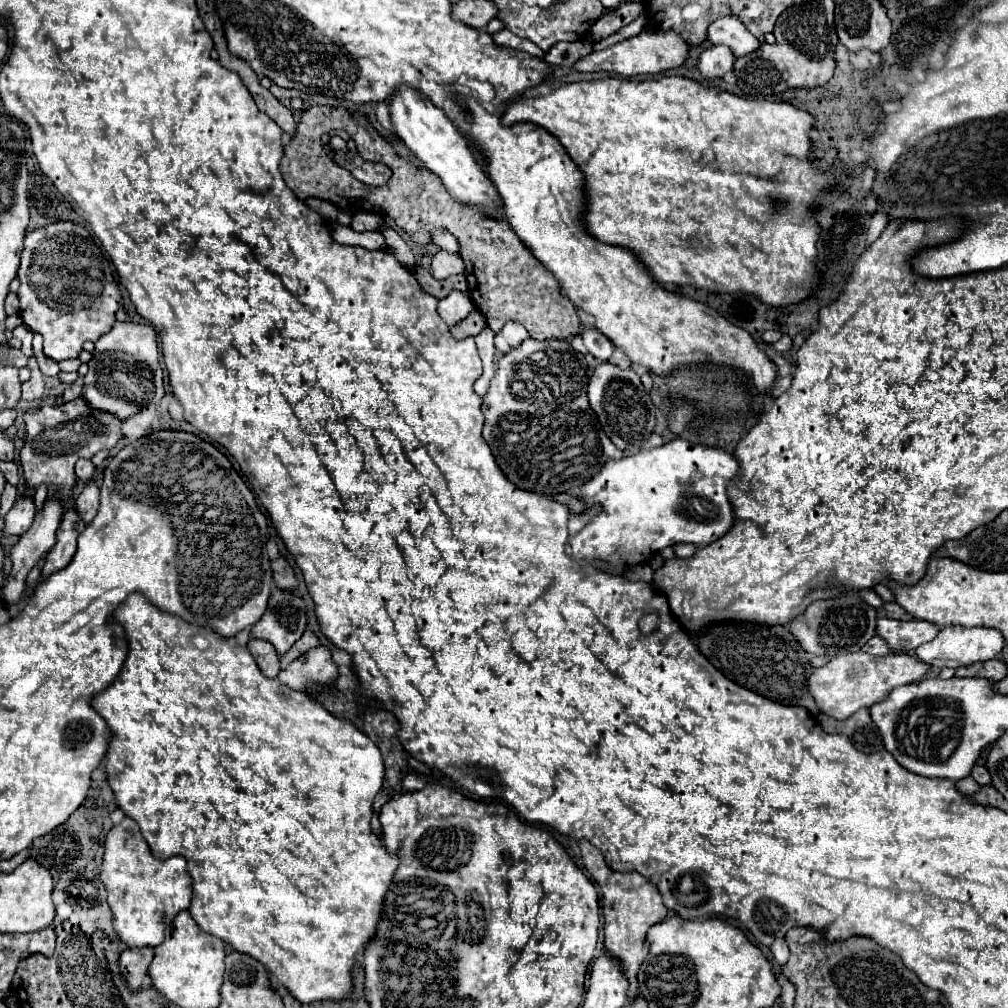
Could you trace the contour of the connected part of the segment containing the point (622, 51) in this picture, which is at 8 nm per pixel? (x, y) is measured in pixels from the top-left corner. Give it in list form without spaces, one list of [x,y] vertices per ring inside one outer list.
[[[642,31],[636,37],[630,37],[622,43],[616,43],[604,51],[594,51],[586,57],[580,57],[572,69],[580,73],[592,73],[592,71],[608,71],[608,73],[618,73],[618,75],[646,75],[646,73],[660,73],[666,69],[674,69],[684,63],[688,55],[688,45],[682,41],[682,37],[674,33],[648,33]]]

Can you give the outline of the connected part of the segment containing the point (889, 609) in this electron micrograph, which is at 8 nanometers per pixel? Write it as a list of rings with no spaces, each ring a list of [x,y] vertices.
[[[884,603],[884,605],[882,605],[882,609],[880,609],[878,613],[880,613],[880,615],[884,615],[884,617],[890,617],[890,619],[902,619],[902,621],[912,619],[912,617],[910,617],[910,613],[906,613],[898,603]]]

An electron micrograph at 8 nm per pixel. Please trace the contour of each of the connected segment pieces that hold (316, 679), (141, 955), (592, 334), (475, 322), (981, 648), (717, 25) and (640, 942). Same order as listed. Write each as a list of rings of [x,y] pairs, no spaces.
[[[322,645],[300,655],[278,675],[282,683],[296,691],[306,691],[308,683],[334,683],[336,677],[338,669],[332,661],[332,653]]]
[[[144,947],[144,949],[126,949],[120,955],[120,969],[124,979],[128,981],[130,989],[140,989],[142,981],[148,973],[150,961],[154,957],[154,949],[152,947]]]
[[[584,329],[582,335],[584,335],[584,345],[586,345],[586,349],[588,349],[596,359],[608,361],[608,359],[612,357],[614,347],[612,347],[610,339],[608,339],[604,333],[600,333],[598,329]]]
[[[470,313],[466,319],[462,319],[460,323],[452,325],[450,327],[450,333],[456,337],[456,339],[464,339],[468,335],[478,335],[484,327],[484,317],[482,315],[476,315],[476,313]]]
[[[944,627],[932,641],[920,645],[914,653],[920,661],[934,665],[934,667],[962,667],[962,665],[970,665],[976,661],[986,661],[986,659],[994,659],[1000,655],[1004,647],[1004,637],[998,629],[994,627]]]
[[[722,17],[722,19],[714,21],[708,27],[708,39],[712,45],[730,47],[734,57],[744,57],[744,55],[752,53],[754,49],[758,49],[758,45],[760,45],[754,39],[754,35],[748,33],[748,29],[742,25],[742,21],[734,19],[734,17]]]
[[[586,839],[578,841],[580,845],[580,853],[582,853],[582,863],[588,869],[588,873],[592,875],[592,879],[600,885],[602,891],[602,915],[604,915],[604,945],[606,951],[614,957],[618,957],[622,961],[622,967],[630,979],[630,989],[628,989],[628,997],[638,995],[638,987],[636,987],[636,973],[640,967],[640,961],[644,959],[644,955],[648,953],[648,945],[646,945],[646,931],[662,921],[668,911],[662,903],[662,895],[658,891],[658,887],[646,879],[640,873],[618,873],[614,869],[610,869],[606,865],[604,855]]]

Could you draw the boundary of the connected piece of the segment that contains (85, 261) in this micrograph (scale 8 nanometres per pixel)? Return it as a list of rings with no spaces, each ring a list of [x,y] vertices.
[[[52,223],[26,235],[22,263],[18,269],[20,279],[20,317],[26,327],[44,337],[44,355],[54,361],[78,357],[84,341],[98,341],[116,323],[116,311],[122,307],[120,289],[112,277],[110,263],[100,249],[94,235],[78,223]]]

